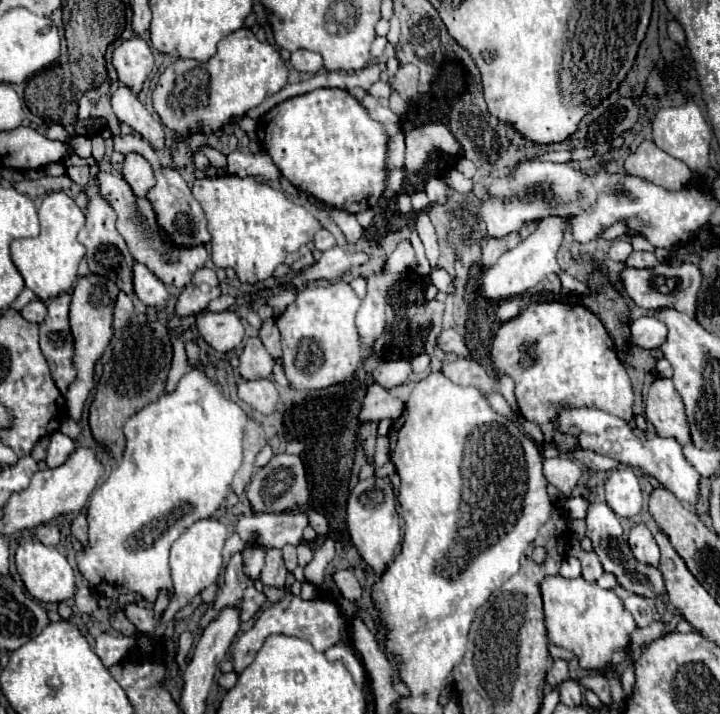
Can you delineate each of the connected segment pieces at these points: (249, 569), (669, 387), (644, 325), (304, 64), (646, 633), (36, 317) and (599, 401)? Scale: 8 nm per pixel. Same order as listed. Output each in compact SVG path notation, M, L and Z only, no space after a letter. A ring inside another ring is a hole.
M246 545L242 551L244 557L244 573L246 577L250 577L252 581L256 581L260 577L260 571L264 567L264 549L260 545Z
M658 377L652 381L644 415L660 437L674 437L680 445L690 443L690 431L682 413L682 399L674 389L672 379Z
M652 315L632 321L632 343L642 349L658 349L666 341L668 327Z
M298 49L290 55L290 63L300 73L318 73L322 71L322 57L308 49Z
M654 621L652 625L648 625L644 629L636 629L632 633L632 645L634 647L640 647L640 645L648 645L648 643L660 639L664 635L664 627L666 625L662 621Z
M34 299L34 301L30 301L20 313L22 313L24 319L28 319L28 321L32 321L32 323L42 323L44 317L46 317L46 305L44 305L44 301Z
M542 301L542 303L530 303L518 317L506 321L498 333L492 339L492 363L498 367L500 373L508 375L516 383L516 399L522 415L536 423L546 441L552 441L556 449L562 455L572 453L578 447L578 437L570 433L558 431L556 417L560 407L590 407L590 409L602 409L610 415L616 415L624 421L630 421L634 417L632 406L634 393L630 379L616 355L614 341L610 339L606 327L600 323L600 319L588 311L584 305L578 303L562 303L562 301Z

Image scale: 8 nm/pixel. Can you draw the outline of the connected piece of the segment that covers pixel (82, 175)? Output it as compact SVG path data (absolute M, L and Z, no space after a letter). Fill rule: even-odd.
M80 165L80 167L68 167L66 175L80 187L84 187L90 181L90 167L88 165Z

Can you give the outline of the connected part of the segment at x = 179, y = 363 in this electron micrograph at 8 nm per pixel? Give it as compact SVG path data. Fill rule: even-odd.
M174 339L172 341L174 345L174 359L172 359L172 369L170 369L170 377L166 381L166 391L174 389L174 385L180 381L180 377L184 373L190 371L190 365L186 361L186 351L184 351L184 343L180 339Z

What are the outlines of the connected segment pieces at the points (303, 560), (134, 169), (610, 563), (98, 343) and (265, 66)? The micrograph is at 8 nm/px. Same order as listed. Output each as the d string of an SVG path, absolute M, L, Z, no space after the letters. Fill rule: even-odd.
M301 543L297 546L298 565L305 567L313 559L313 551L307 543Z
M126 153L122 161L122 175L138 197L146 195L148 189L154 187L154 171L140 153Z
M592 503L590 505L586 525L588 525L586 535L590 537L590 541L594 545L594 553L600 557L602 569L606 573L612 573L622 589L626 589L626 591L630 591L634 595L646 597L646 599L656 599L656 597L662 597L666 593L660 569L654 567L654 565L646 565L646 563L640 563L640 561L634 559L628 543L622 537L622 525L620 525L618 517L614 515L614 511L606 503Z
M86 275L86 277L80 277L74 285L72 303L70 303L70 329L72 329L72 337L74 337L72 363L76 369L76 379L66 391L68 415L74 421L80 421L84 403L94 387L94 365L102 357L104 349L108 347L108 343L112 339L112 313L114 313L116 295L118 295L118 287L112 281L108 281L106 277Z
M238 29L236 33L230 33L218 43L218 51L210 61L200 63L196 59L176 59L174 63L170 63L152 91L152 103L162 123L168 129L172 129L176 137L188 137L194 133L212 135L222 131L224 125L228 125L234 117L244 117L264 99L278 93L286 85L286 81L288 81L288 69L282 57L278 55L278 49L272 47L270 43L260 43L250 29Z

